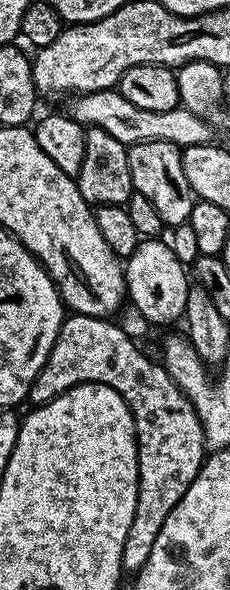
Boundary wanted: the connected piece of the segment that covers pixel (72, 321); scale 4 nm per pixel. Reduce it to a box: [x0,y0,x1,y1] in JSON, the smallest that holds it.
[27,314,206,573]

